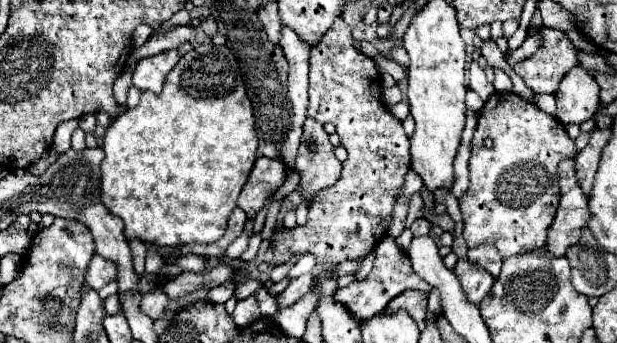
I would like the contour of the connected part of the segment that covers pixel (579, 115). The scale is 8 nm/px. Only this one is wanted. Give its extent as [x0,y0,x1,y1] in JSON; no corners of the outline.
[555,67,601,125]

